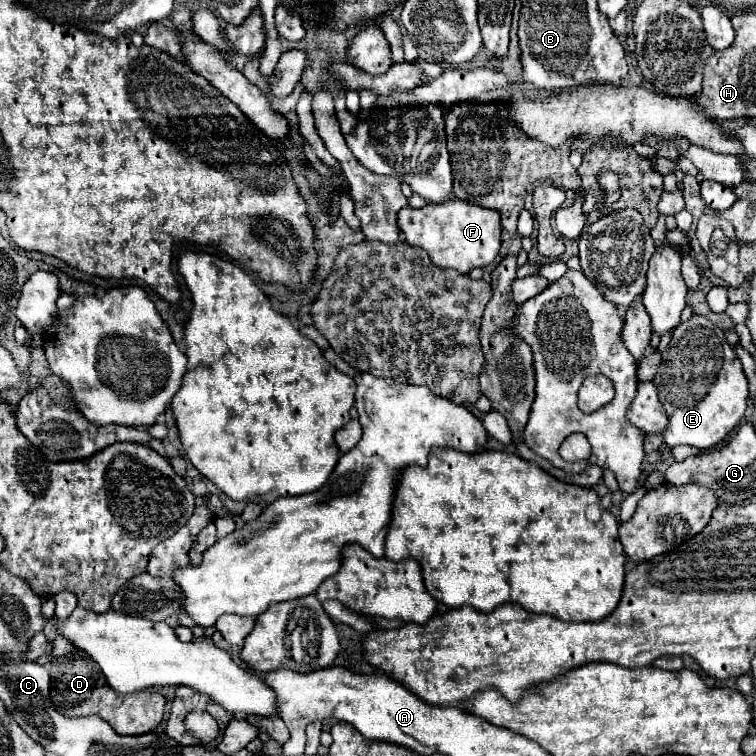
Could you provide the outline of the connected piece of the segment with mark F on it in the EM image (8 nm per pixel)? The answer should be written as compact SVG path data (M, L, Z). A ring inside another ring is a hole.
M461 199L425 205L421 209L403 207L399 211L399 229L403 231L407 243L425 249L437 267L457 269L459 273L469 273L473 267L487 267L501 247L499 211L483 209Z

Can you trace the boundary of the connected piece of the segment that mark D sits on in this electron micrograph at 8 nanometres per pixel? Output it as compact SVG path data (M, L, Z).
M71 649L65 657L51 663L51 701L57 711L67 717L97 715L107 721L119 735L143 735L159 727L165 715L165 697L155 691L139 691L117 695L105 681L101 669L79 649Z

